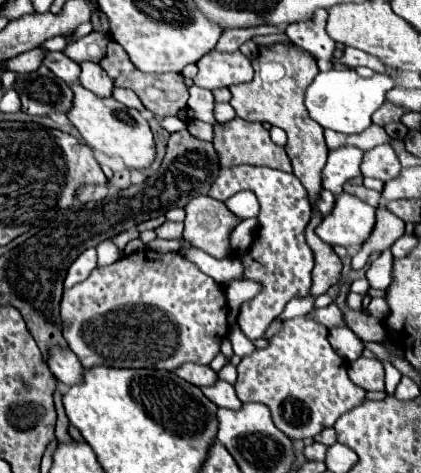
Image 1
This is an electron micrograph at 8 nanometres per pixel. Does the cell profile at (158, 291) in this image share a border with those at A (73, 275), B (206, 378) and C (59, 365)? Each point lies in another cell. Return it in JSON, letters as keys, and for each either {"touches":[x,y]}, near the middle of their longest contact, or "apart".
{"A":{"touches":[83,279]},"B":{"touches":[191,362]},"C":{"touches":[76,357]}}

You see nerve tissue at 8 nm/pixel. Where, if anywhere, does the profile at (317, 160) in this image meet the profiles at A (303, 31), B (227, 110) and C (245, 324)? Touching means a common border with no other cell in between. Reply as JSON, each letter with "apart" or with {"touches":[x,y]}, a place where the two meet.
{"A":{"touches":[301,49]},"B":{"touches":[233,108]},"C":{"touches":[303,186]}}

